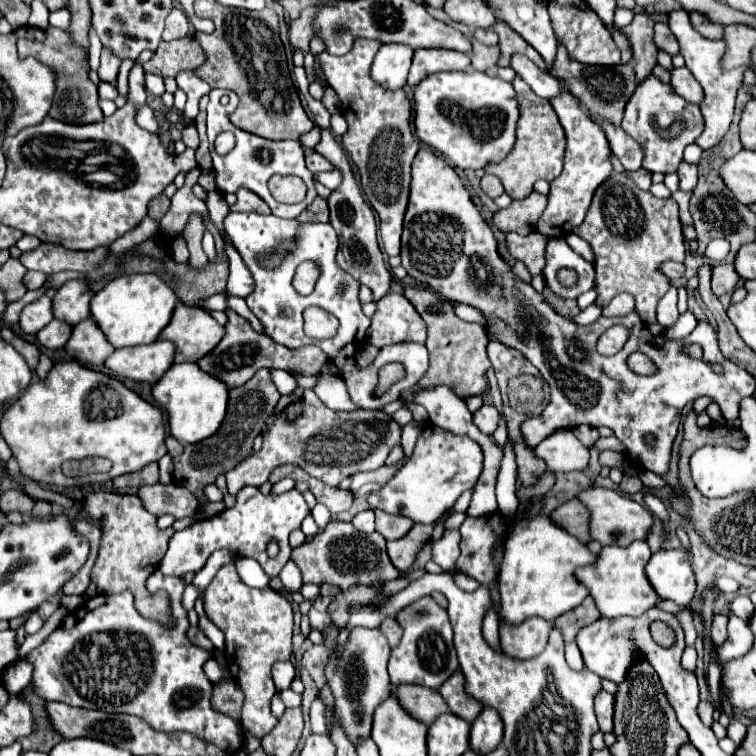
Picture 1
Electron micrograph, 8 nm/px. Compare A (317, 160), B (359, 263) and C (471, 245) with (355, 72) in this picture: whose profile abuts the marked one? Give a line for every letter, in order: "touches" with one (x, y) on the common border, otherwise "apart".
A: apart
B: touches (356, 175)
C: touches (408, 199)

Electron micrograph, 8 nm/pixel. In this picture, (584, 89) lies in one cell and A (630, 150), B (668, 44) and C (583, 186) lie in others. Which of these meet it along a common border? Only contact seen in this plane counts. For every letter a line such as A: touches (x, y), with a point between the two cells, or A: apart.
A: touches (607, 120)
B: touches (652, 36)
C: touches (574, 94)

